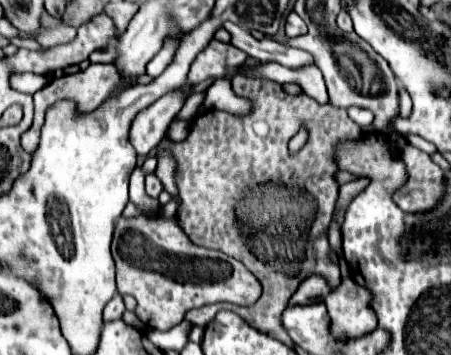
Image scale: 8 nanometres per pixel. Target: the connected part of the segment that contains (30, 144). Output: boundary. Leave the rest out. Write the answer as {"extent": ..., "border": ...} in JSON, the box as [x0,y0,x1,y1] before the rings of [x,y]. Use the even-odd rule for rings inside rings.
{"extent":[20,64,118,152],"border":[[[90,64],[86,70],[80,70],[76,74],[64,74],[62,78],[48,82],[42,90],[38,90],[34,94],[34,122],[22,134],[22,140],[20,140],[22,148],[26,152],[36,150],[38,140],[40,140],[40,128],[44,124],[44,114],[46,114],[46,108],[50,104],[54,104],[56,100],[62,100],[62,98],[72,98],[72,100],[76,100],[80,112],[92,112],[94,108],[98,108],[110,96],[110,92],[114,92],[114,84],[118,84],[118,70],[114,68],[114,64]]]}

